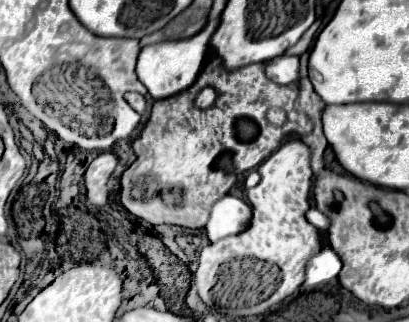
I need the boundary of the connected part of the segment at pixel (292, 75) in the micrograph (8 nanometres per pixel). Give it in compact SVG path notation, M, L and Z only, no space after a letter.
M279 56L267 64L267 76L277 84L299 82L299 56Z

